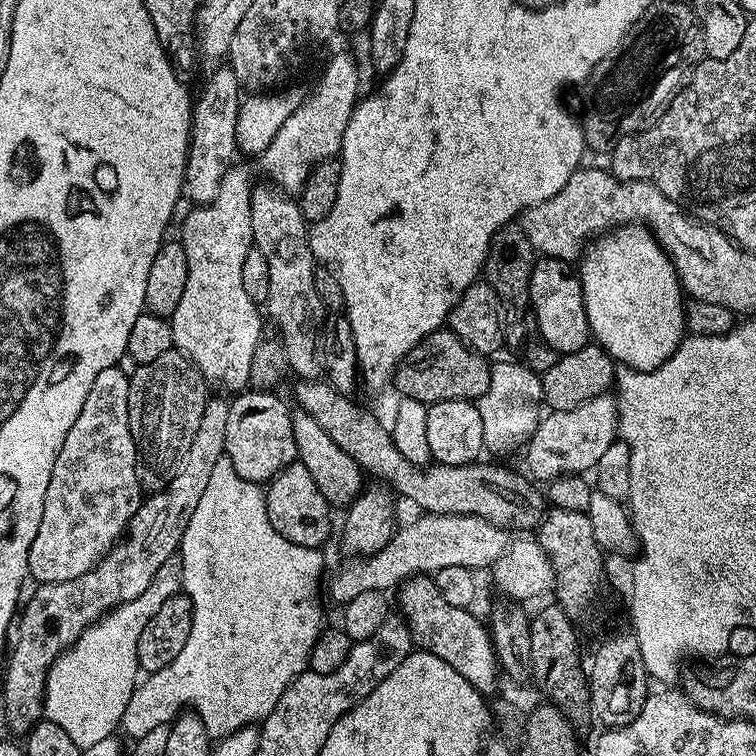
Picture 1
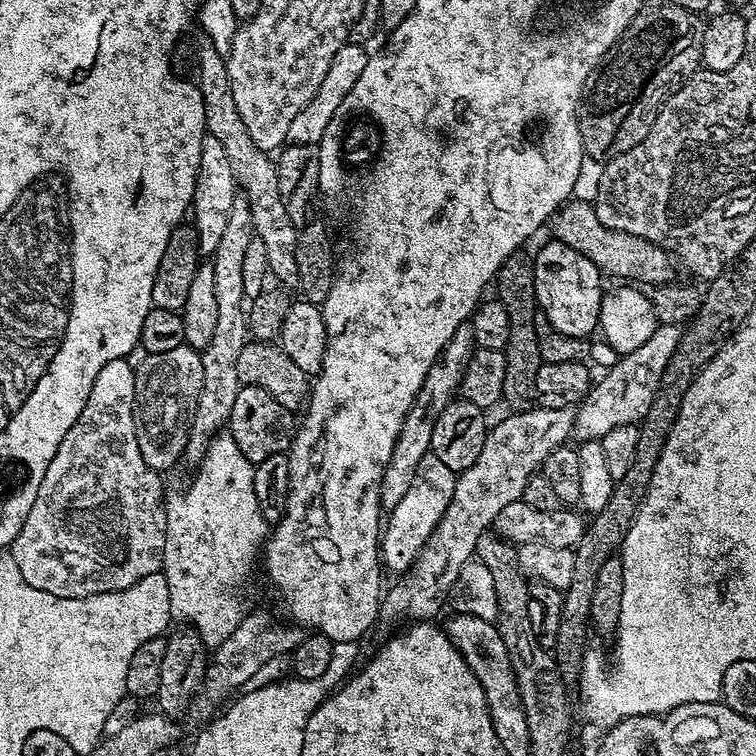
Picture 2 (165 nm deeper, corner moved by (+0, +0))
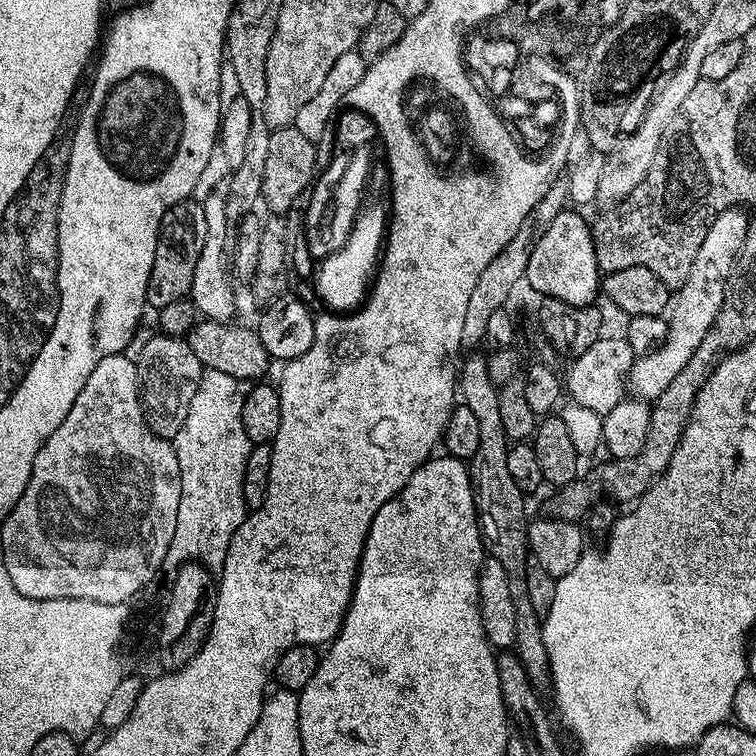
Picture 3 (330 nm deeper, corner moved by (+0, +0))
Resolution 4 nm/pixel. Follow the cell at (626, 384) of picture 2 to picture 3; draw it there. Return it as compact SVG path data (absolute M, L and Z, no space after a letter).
M733 206L712 220L702 242L702 250L698 250L698 258L690 270L690 278L686 278L686 282L675 293L667 317L667 338L653 352L637 355L636 361L632 363L627 391L635 399L651 402L659 398L662 390L666 390L666 386L670 386L670 382L674 382L674 378L682 371L682 366L690 362L690 354L698 350L698 342L706 338L706 330L714 326L714 318L718 318L718 310L722 310L728 276L746 242L749 217L744 216L743 212L743 209Z

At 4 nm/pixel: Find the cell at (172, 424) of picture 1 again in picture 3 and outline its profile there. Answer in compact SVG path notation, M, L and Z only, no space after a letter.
M155 334L140 348L140 356L135 357L136 383L140 386L140 408L144 411L144 420L155 436L175 441L178 430L190 414L190 398L198 390L202 378L202 365L194 358L187 339L178 336Z

